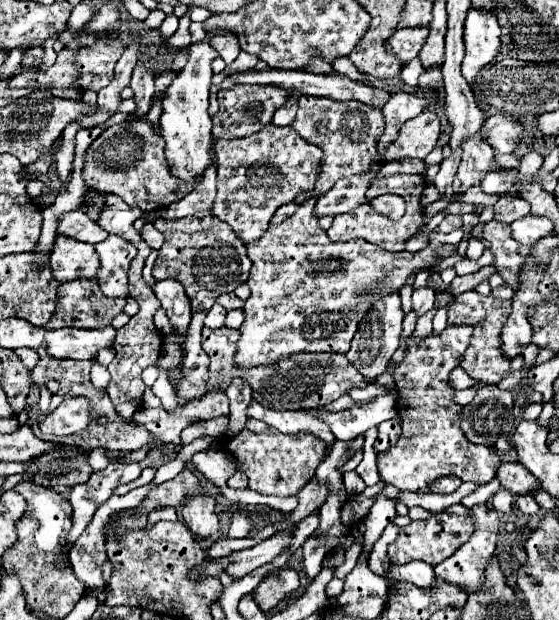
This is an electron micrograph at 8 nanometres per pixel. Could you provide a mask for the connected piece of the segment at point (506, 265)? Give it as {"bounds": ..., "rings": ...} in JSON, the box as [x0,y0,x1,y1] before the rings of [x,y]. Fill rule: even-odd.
{"bounds":[484,221,532,291],"rings":[[[500,221],[486,223],[484,239],[492,243],[494,265],[502,275],[504,283],[508,283],[514,291],[518,291],[518,273],[522,265],[528,261],[532,253],[532,245],[530,247],[520,245],[516,239],[512,239],[510,227]]]}

